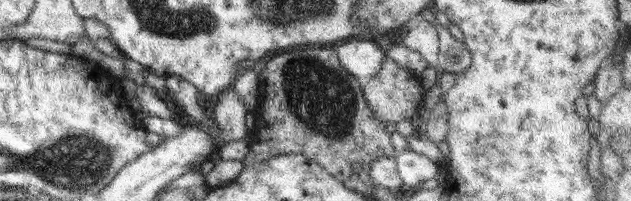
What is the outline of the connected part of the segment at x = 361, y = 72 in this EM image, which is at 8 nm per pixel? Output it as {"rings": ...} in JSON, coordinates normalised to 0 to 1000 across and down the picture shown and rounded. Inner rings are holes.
{"rings":[[[559,189],[547,219],[528,229],[544,338],[564,378],[572,413],[591,388],[605,333],[612,269],[585,189]]]}

